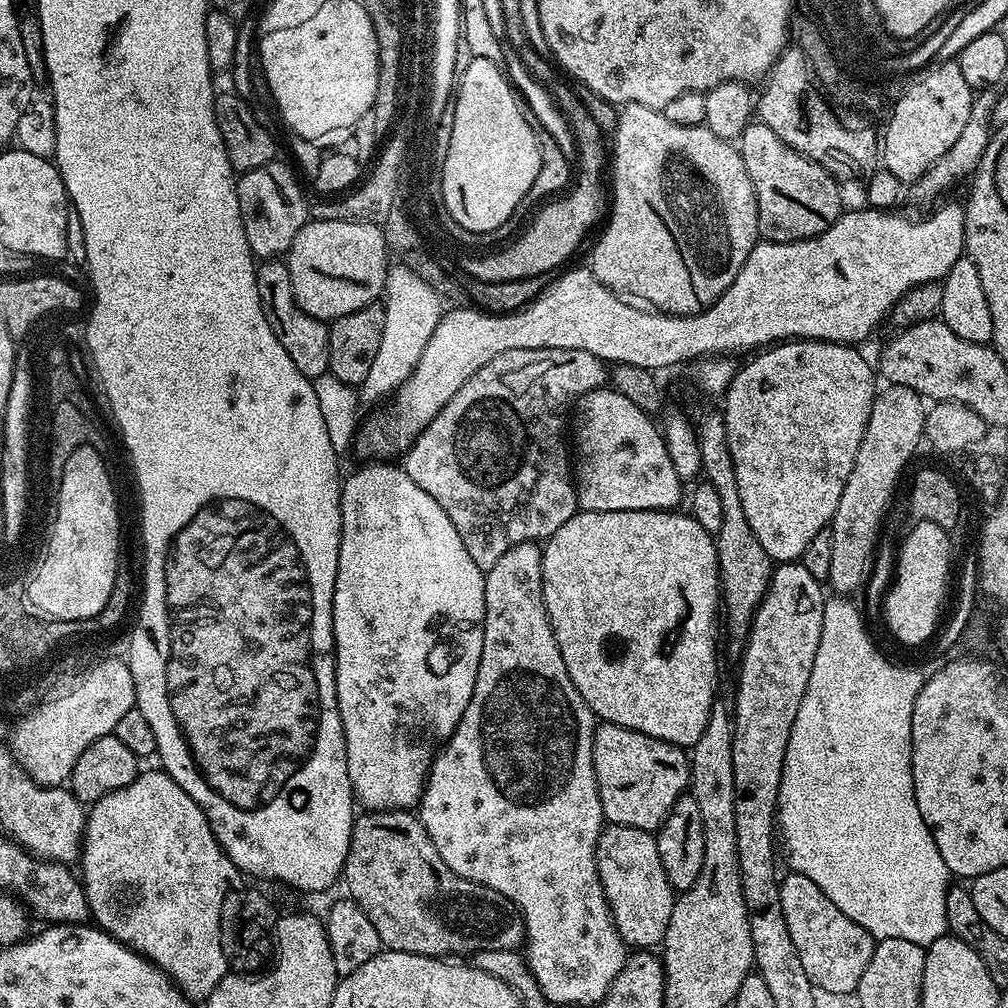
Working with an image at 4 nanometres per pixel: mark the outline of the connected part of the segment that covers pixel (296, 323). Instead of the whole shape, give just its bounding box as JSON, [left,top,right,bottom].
[256,258,329,378]

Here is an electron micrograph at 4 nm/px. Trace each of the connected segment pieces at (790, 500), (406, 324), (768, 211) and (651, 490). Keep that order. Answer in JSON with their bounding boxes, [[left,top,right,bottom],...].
[[722,339,874,562],[358,262,442,402],[738,122,841,244],[574,386,682,512]]

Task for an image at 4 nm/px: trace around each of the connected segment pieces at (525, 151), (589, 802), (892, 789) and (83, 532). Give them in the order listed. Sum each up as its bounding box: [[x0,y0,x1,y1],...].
[[441,56,540,232],[418,543,626,1006],[776,594,950,945],[27,445,121,620]]

